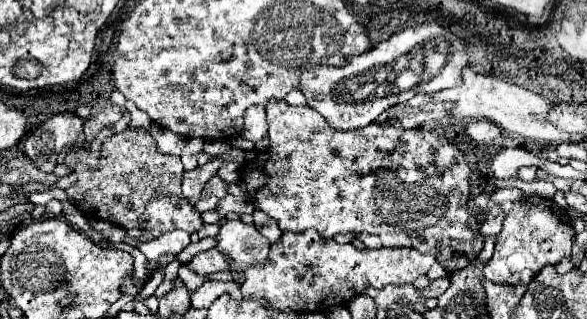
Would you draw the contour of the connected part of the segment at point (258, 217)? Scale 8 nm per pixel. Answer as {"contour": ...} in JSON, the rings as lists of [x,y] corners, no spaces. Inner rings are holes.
{"contour":[[[254,211],[254,225],[270,243],[276,243],[280,239],[280,235],[282,235],[278,223],[272,217],[264,215],[262,211]]]}

